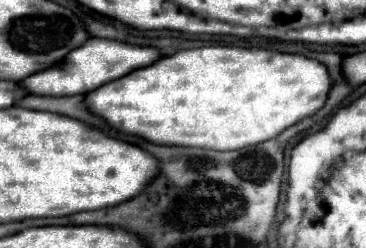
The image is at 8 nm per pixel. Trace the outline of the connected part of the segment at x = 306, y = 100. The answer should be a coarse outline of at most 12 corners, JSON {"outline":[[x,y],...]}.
{"outline":[[202,46],[90,92],[118,132],[240,150],[326,104],[302,54]]}

